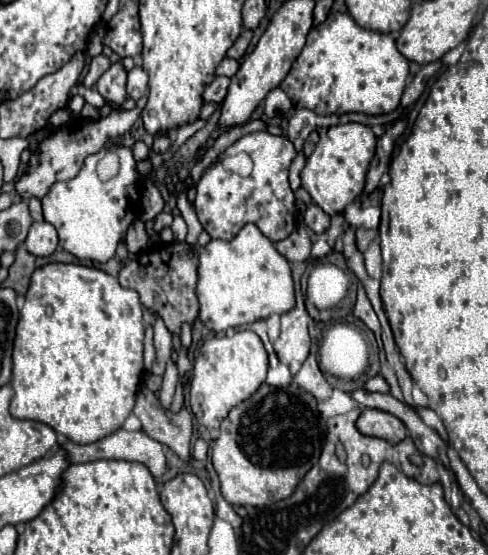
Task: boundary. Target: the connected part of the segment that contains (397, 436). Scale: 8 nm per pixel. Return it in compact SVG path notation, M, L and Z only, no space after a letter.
M365 408L357 420L357 428L365 436L377 436L387 442L403 442L407 438L405 424L399 418L383 412L383 410Z

